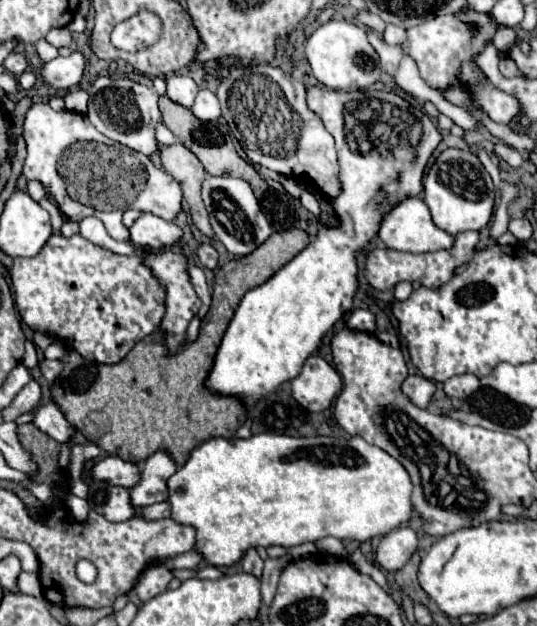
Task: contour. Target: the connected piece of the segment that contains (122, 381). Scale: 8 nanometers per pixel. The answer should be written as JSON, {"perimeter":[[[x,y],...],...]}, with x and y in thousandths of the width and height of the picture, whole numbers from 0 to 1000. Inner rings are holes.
{"perimeter":[[[546,364],[534,371],[516,371],[505,374],[482,396],[475,396],[475,403],[441,415],[426,415],[404,428],[397,486],[385,505],[374,511],[371,537],[359,546],[345,546],[330,565],[315,565],[304,527],[289,527],[255,546],[251,556],[210,585],[158,575],[140,559],[128,559],[114,572],[121,581],[117,594],[95,617],[99,642],[114,652],[128,677],[158,690],[166,703],[173,703],[173,696],[162,690],[162,674],[169,674],[169,658],[177,655],[177,709],[196,722],[240,738],[263,738],[292,719],[311,719],[337,748],[348,738],[348,728],[374,706],[400,696],[434,700],[438,687],[460,671],[464,655],[453,639],[438,633],[415,633],[382,623],[382,607],[397,588],[400,562],[453,470],[501,447],[572,390],[575,377],[564,367]]]}

